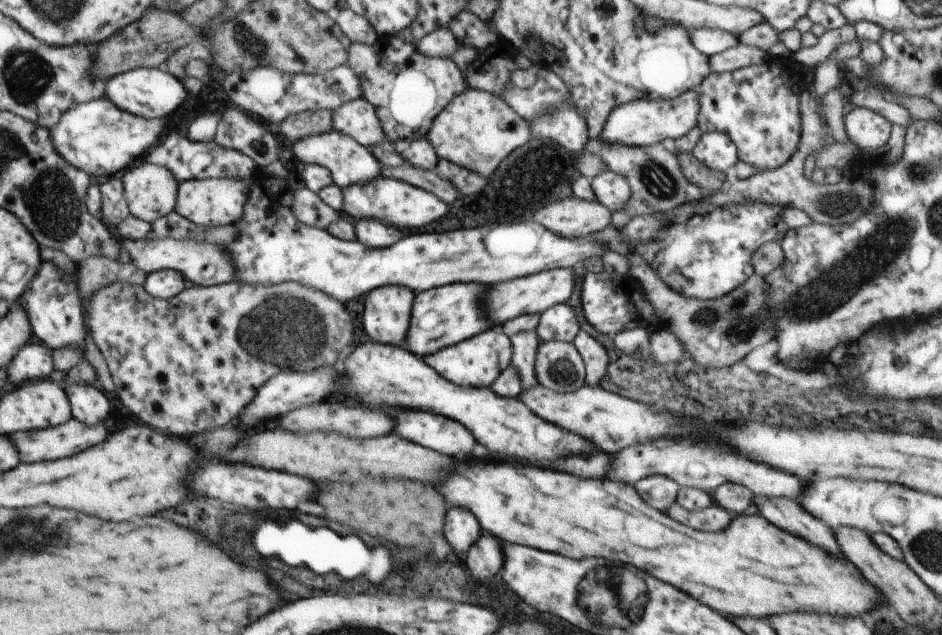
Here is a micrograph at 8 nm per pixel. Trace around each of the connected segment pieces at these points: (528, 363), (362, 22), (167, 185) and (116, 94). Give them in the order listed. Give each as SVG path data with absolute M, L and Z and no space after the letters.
M524 331L510 337L512 343L511 365L518 371L524 391L540 385L535 371L535 360L538 347L536 331Z
M340 3L340 10L333 14L334 21L339 24L342 32L354 43L372 46L378 38L374 27L359 14L352 12L352 9L344 3Z
M148 162L124 173L123 187L131 214L149 223L175 210L180 181L171 169Z
M141 66L107 79L107 96L118 108L147 119L162 119L174 114L188 100L189 92L182 80L164 68Z

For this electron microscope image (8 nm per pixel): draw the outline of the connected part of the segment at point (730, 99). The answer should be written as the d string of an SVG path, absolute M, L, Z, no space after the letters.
M773 57L761 65L710 73L696 88L700 104L698 128L702 134L712 131L726 133L737 146L739 160L754 166L758 173L780 168L789 162L799 147L799 94L808 86L803 80L808 68L794 57Z

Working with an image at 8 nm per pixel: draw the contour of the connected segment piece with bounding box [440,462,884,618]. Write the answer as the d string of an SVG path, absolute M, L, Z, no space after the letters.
M458 464L458 468L450 474L450 480L440 488L440 494L452 502L454 506L464 506L468 510L474 512L474 516L478 518L480 526L490 532L490 534L496 534L500 540L504 542L516 542L516 544L524 544L524 546L532 546L532 548L540 548L540 550L546 550L546 552L554 552L554 554L562 554L562 556L570 556L570 558L590 558L590 556L602 556L602 558L608 558L608 560L618 560L618 562L624 562L624 564L634 564L636 568L652 574L654 578L662 580L662 582L668 582L676 588L680 588L682 592L694 596L696 600L708 604L710 608L714 608L716 612L720 612L722 616L756 616L756 618L764 618L764 616L770 616L770 614L782 614L782 612L820 612L820 614L832 614L832 616L854 616L854 618L866 618L874 608L878 608L880 604L884 604L884 596L880 594L880 590L876 590L868 580L864 580L864 576L858 572L858 568L848 562L848 560L842 560L838 556L832 556L828 552L824 552L822 548L816 548L814 544L806 542L806 540L800 540L798 536L790 534L790 532L784 532L780 530L778 526L770 524L766 518L762 516L738 516L732 520L732 524L724 530L724 532L698 532L698 530L692 530L688 526L682 526L678 522L674 522L672 518L668 518L666 514L658 512L656 508L650 508L642 498L640 494L624 484L624 482L612 482L612 480L582 480L582 478L576 478L576 476L568 476L564 472L552 472L552 470L540 470L540 468L534 468L534 466L510 466L510 464Z

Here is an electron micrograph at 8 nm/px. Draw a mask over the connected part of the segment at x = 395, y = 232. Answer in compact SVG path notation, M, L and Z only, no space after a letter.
M362 219L355 224L355 233L358 242L366 248L386 248L396 244L410 232L384 224L378 219Z

